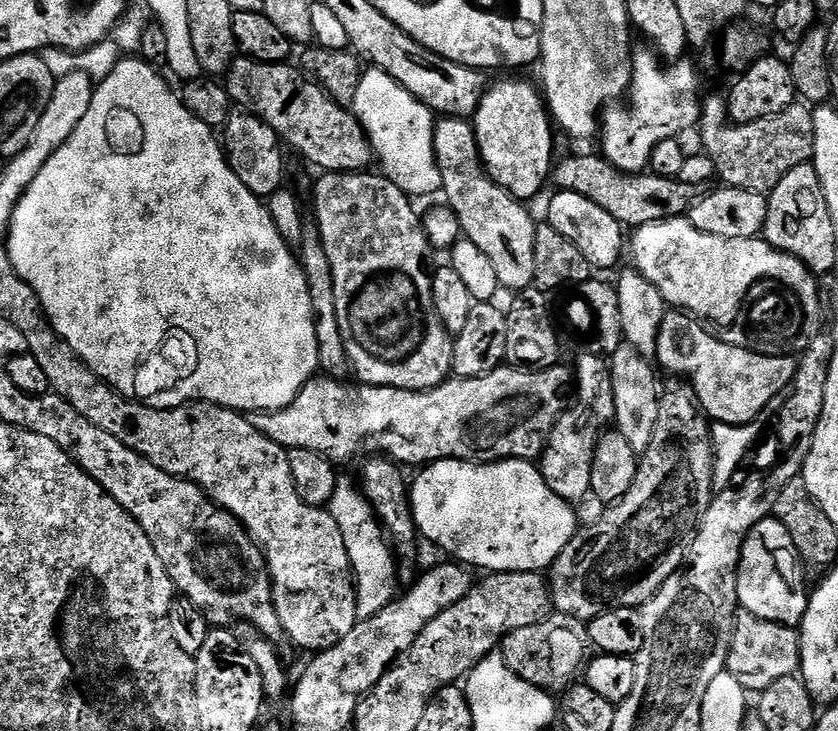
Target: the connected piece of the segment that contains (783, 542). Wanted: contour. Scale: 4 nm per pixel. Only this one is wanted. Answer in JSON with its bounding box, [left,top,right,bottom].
[736,518,810,625]

